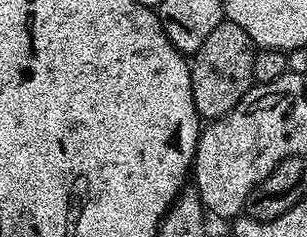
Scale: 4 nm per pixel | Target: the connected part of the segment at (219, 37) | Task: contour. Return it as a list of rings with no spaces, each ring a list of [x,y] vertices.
[[[223,21],[206,36],[202,48],[198,48],[196,54],[191,55],[192,91],[194,92],[194,104],[201,119],[215,120],[226,116],[246,96],[248,89],[253,86],[252,69],[254,68],[254,56],[257,47],[238,28],[238,24]]]

